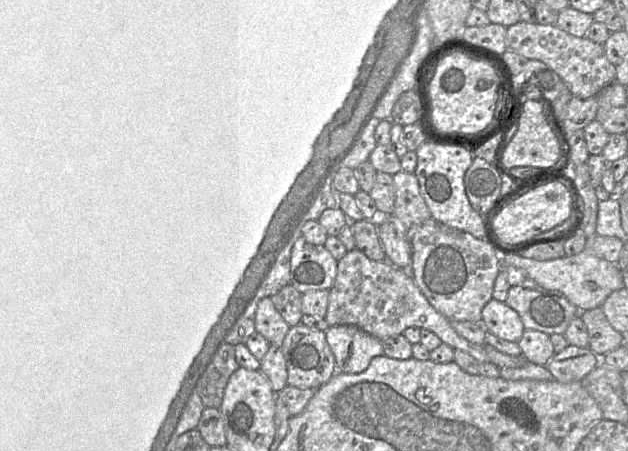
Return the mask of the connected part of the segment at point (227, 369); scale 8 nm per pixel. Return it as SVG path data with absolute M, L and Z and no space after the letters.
M224 344L199 385L198 394L205 407L220 409L228 380L239 367L234 346Z

